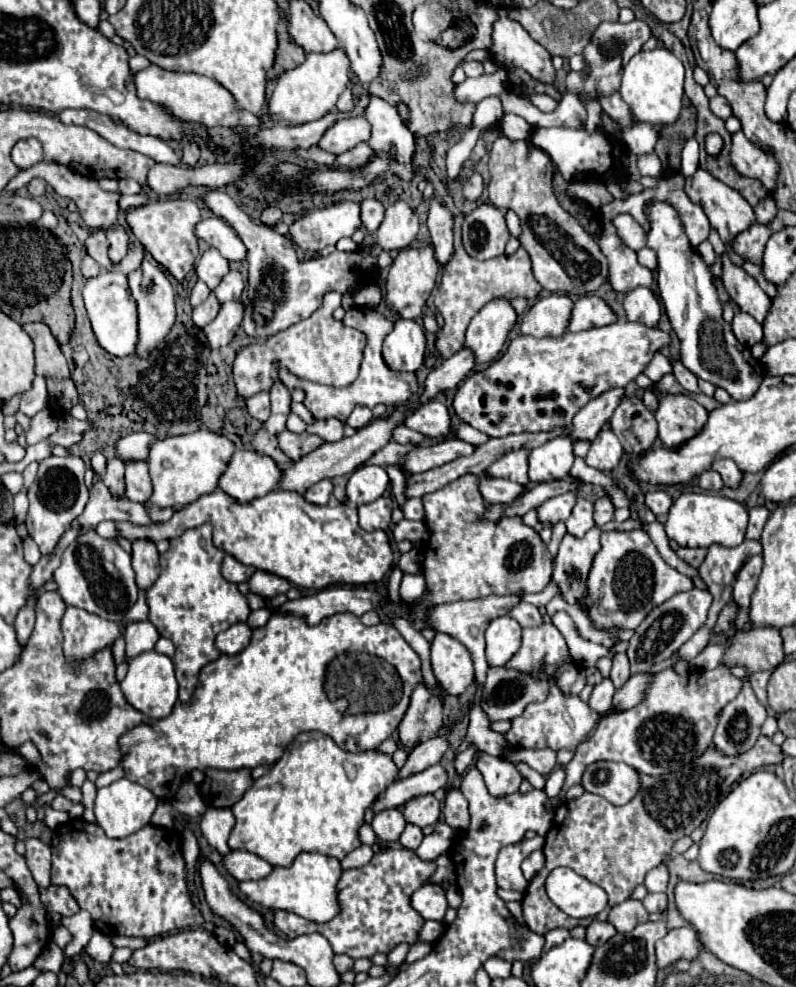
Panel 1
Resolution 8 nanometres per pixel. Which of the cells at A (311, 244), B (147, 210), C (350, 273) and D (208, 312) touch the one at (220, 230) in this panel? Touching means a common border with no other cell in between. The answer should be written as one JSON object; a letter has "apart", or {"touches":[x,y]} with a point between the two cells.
{"A":"apart","B":{"touches":[195,232]},"C":{"touches":[234,231]},"D":"apart"}

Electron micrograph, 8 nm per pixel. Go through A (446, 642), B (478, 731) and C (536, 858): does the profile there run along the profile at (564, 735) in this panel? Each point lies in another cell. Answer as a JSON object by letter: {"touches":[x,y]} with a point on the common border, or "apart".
{"A":"apart","B":{"touches":[507,740]},"C":"apart"}

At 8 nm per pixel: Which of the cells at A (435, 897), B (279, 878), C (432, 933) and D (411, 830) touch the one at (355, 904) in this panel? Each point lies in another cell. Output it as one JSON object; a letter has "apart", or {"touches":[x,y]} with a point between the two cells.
{"A":{"touches":[411,902]},"B":{"touches":[310,919]},"C":{"touches":[419,929]},"D":{"touches":[406,847]}}

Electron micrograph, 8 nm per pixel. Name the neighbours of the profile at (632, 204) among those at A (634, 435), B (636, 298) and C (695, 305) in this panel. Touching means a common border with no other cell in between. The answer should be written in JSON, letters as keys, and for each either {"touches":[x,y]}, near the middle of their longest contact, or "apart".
{"A":"apart","B":"apart","C":{"touches":[645,216]}}

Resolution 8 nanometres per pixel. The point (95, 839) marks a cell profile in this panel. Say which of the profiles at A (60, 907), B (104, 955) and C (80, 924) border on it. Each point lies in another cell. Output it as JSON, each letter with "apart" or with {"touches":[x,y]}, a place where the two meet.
{"A":{"touches":[69,893]},"B":{"touches":[103,933]},"C":{"touches":[90,916]}}

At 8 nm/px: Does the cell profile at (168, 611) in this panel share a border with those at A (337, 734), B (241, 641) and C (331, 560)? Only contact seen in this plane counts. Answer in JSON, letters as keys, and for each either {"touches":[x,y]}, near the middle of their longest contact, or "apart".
{"A":{"touches":[198,679]},"B":{"touches":[221,632]},"C":{"touches":[197,527]}}

